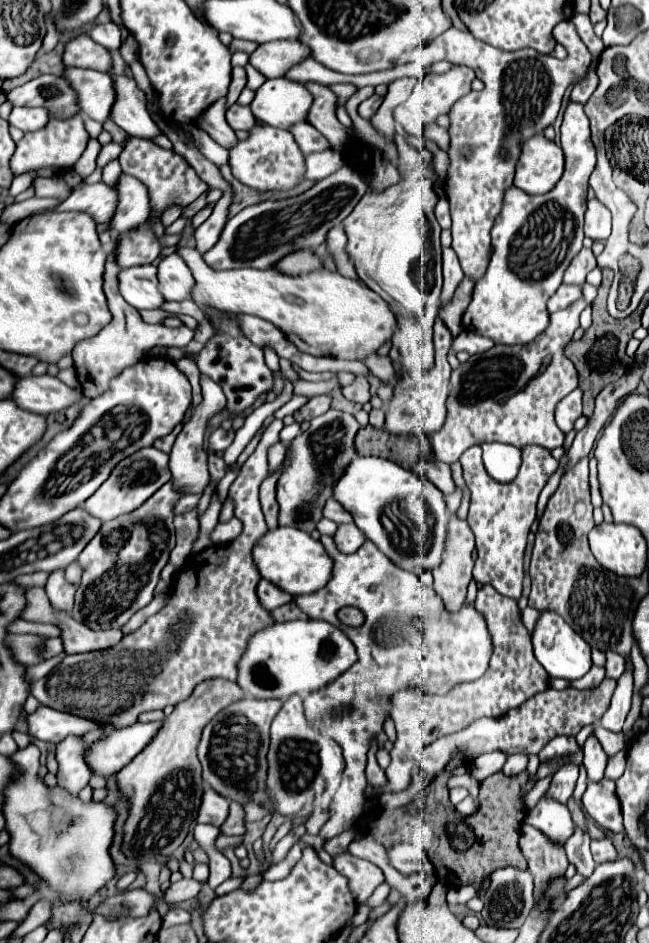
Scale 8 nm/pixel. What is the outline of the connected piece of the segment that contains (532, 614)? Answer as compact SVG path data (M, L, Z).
M525 608L523 612L521 612L521 618L523 618L523 624L525 624L525 628L529 630L529 634L533 632L533 628L535 628L535 624L537 624L537 620L539 620L539 610L533 610L533 608Z

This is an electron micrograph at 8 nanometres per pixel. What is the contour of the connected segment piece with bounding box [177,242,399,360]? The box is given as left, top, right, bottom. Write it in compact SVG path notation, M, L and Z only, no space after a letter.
M183 242L177 244L177 254L185 260L185 264L191 268L193 278L197 282L195 292L191 294L193 300L203 306L217 306L219 310L233 312L233 314L251 314L259 316L271 324L275 324L289 342L293 342L301 352L317 356L317 358L339 358L339 360L365 360L369 354L375 354L385 342L393 340L393 334L399 326L397 316L393 314L391 306L371 288L367 288L361 280L351 280L341 276L339 272L331 272L325 268L307 272L307 274L285 274L277 268L239 268L239 270L227 270L227 272L217 272L211 270L201 254L197 254L195 248L185 246Z

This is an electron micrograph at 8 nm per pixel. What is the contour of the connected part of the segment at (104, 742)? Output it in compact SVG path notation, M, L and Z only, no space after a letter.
M157 720L157 722L147 722L147 724L143 724L143 722L135 722L133 726L125 726L125 728L113 728L113 730L109 730L103 738L99 738L97 742L93 742L93 744L89 744L87 748L85 748L85 762L87 762L87 766L91 768L91 772L93 774L113 774L111 770L121 770L123 766L127 766L157 734L159 734L159 730L163 728L163 722L165 720Z

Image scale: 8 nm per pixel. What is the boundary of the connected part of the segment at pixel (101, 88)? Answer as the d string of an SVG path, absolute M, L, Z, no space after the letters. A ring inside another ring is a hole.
M65 68L63 74L79 96L79 108L83 114L97 122L109 120L115 104L115 82L109 74L101 74L85 68Z

